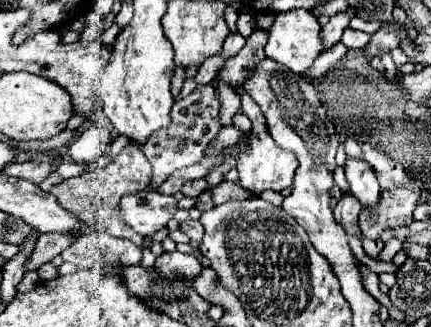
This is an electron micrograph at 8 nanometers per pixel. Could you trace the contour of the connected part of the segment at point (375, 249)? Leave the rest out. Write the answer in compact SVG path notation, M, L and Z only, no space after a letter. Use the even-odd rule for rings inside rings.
M364 235L360 237L360 241L362 241L362 247L364 247L366 255L368 255L368 257L372 257L372 259L378 259L378 253L382 251L384 243L382 243L382 241L372 241L372 239L366 239Z

